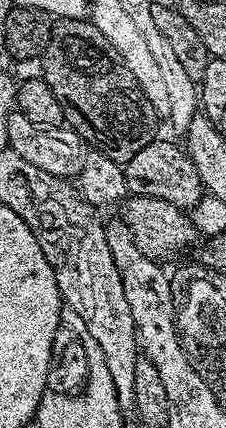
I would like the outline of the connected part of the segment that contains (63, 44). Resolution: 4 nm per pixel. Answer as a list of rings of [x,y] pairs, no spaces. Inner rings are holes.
[[[58,19],[40,56],[41,63],[40,77],[56,93],[65,126],[83,141],[95,139],[97,150],[112,161],[123,165],[132,161],[155,138],[156,116],[150,99],[140,89],[137,74],[124,65],[112,41],[92,21]]]

